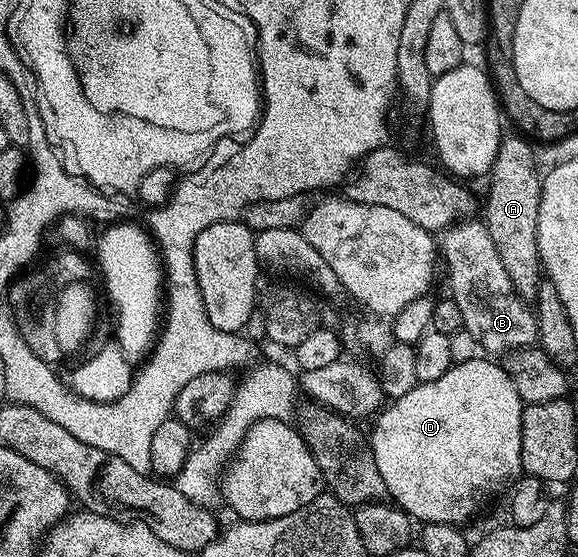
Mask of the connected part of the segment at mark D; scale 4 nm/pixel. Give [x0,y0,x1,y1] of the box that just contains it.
[370,358,525,525]

